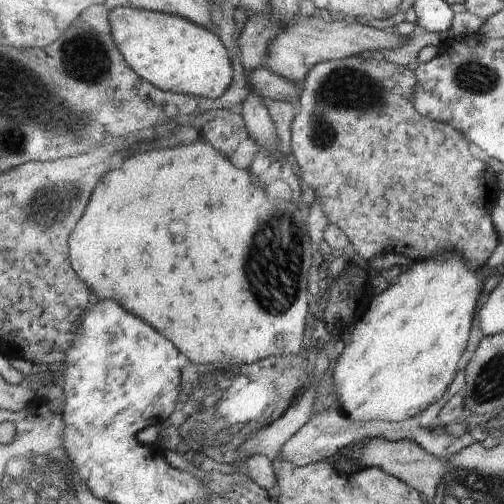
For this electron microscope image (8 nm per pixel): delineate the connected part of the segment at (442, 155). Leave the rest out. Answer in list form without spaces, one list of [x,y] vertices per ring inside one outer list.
[[[350,56],[319,62],[315,66],[311,66],[304,76],[302,84],[302,91],[298,99],[299,112],[293,117],[290,124],[290,152],[299,165],[299,176],[311,190],[314,190],[315,198],[319,198],[321,212],[325,214],[329,223],[343,231],[348,242],[351,242],[354,253],[364,260],[371,260],[373,256],[381,256],[381,254],[397,254],[419,262],[420,260],[429,260],[433,256],[439,256],[443,252],[455,252],[463,258],[463,262],[469,270],[481,272],[487,258],[498,243],[498,236],[490,220],[491,208],[493,208],[496,196],[500,191],[497,182],[495,182],[495,173],[488,164],[477,160],[469,153],[467,146],[470,142],[467,142],[463,134],[455,132],[447,124],[429,120],[415,110],[413,104],[414,71],[393,64],[393,62],[387,62],[385,59],[371,57],[364,60],[360,56]]]

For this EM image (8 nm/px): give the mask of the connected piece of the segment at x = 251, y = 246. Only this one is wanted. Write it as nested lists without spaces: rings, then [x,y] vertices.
[[[202,140],[195,144],[181,144],[177,148],[161,148],[161,150],[157,148],[151,152],[135,154],[119,162],[95,188],[91,202],[87,205],[86,214],[79,220],[75,234],[70,240],[71,262],[75,272],[78,272],[80,277],[83,276],[83,282],[87,284],[91,292],[95,292],[99,298],[117,300],[119,304],[123,304],[123,308],[127,308],[127,312],[147,320],[153,328],[159,328],[163,336],[167,336],[183,354],[187,354],[195,364],[200,365],[209,364],[209,362],[216,363],[219,360],[225,360],[231,365],[251,365],[273,355],[302,355],[309,328],[309,323],[305,320],[308,314],[307,308],[313,300],[309,294],[305,296],[305,278],[307,278],[307,270],[311,262],[312,247],[295,204],[283,202],[278,206],[274,202],[269,202],[265,191],[258,187],[257,182],[247,174],[246,170],[235,168],[214,145]]]

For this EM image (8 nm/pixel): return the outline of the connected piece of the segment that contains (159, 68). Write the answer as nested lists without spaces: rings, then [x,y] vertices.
[[[115,8],[111,12],[111,36],[123,58],[158,89],[184,95],[219,98],[231,82],[227,50],[214,32],[182,16],[149,12],[141,8]]]

